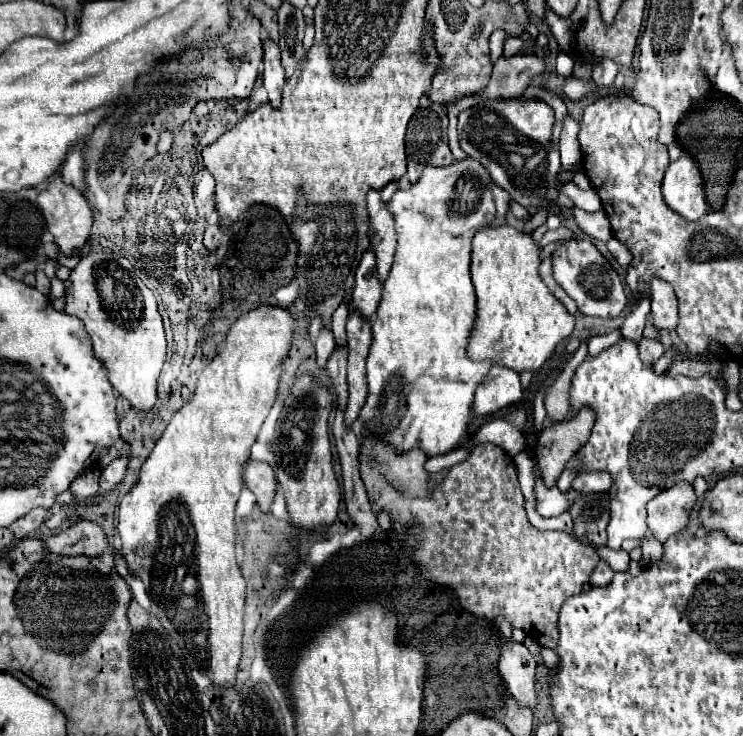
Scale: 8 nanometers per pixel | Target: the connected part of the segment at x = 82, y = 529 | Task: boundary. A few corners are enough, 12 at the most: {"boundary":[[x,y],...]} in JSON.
{"boundary":[[80,520],[46,540],[50,552],[102,554],[108,536]]}

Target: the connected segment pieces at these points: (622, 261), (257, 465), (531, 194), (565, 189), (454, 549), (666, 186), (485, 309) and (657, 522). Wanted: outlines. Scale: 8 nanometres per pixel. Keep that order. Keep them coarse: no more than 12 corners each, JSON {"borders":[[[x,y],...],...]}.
{"borders":[[[618,238],[608,240],[610,254],[620,266],[628,266],[632,256]],[[250,458],[244,464],[244,486],[268,512],[276,476],[272,466]],[[538,98],[460,112],[460,148],[512,200],[558,196],[554,110]],[[572,182],[560,190],[578,208],[596,212],[602,208],[596,192],[584,192]],[[364,430],[374,510],[426,578],[556,650],[600,562],[530,526],[516,464],[474,446],[432,492],[426,454]],[[690,156],[662,180],[668,208],[686,220],[706,212],[702,174]],[[508,224],[472,240],[474,360],[540,370],[574,316]],[[678,482],[648,502],[648,528],[666,542],[688,520],[696,494]]]}

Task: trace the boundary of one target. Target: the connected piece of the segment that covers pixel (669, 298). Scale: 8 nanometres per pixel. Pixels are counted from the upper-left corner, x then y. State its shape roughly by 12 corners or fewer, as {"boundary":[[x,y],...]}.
{"boundary":[[652,278],[654,326],[678,326],[678,300],[666,280]]}

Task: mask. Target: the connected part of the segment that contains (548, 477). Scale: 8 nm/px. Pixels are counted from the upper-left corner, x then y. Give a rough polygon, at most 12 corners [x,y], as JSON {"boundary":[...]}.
{"boundary":[[592,408],[544,424],[536,462],[554,486],[570,456],[588,440]]}

